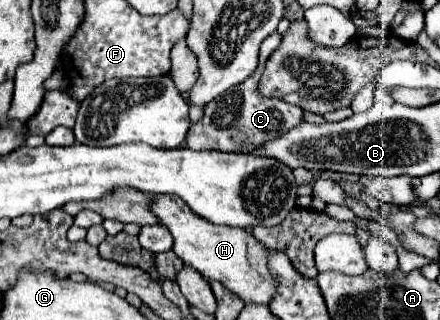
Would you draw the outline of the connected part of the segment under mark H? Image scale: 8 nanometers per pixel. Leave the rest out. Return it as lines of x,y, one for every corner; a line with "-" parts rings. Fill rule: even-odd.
146,194
146,196
150,200
150,210
160,220
160,224
170,230
174,238
172,252
178,254
178,258
186,266
204,274
206,280
222,282
230,292
238,294
244,302
256,302
256,304
270,302
276,288
266,268
268,254
266,254
264,244
260,244
252,234
244,232
242,228
218,226
192,214
186,202
182,202
174,194
156,194
156,196

